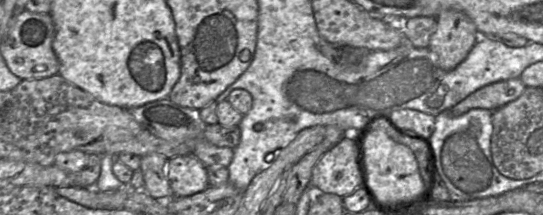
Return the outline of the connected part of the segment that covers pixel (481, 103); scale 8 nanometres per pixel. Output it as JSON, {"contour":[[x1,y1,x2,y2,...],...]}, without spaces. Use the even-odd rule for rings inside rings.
{"contour":[[520,78,489,84,448,110,448,115,458,117,475,108,495,111,519,98,525,89]]}

